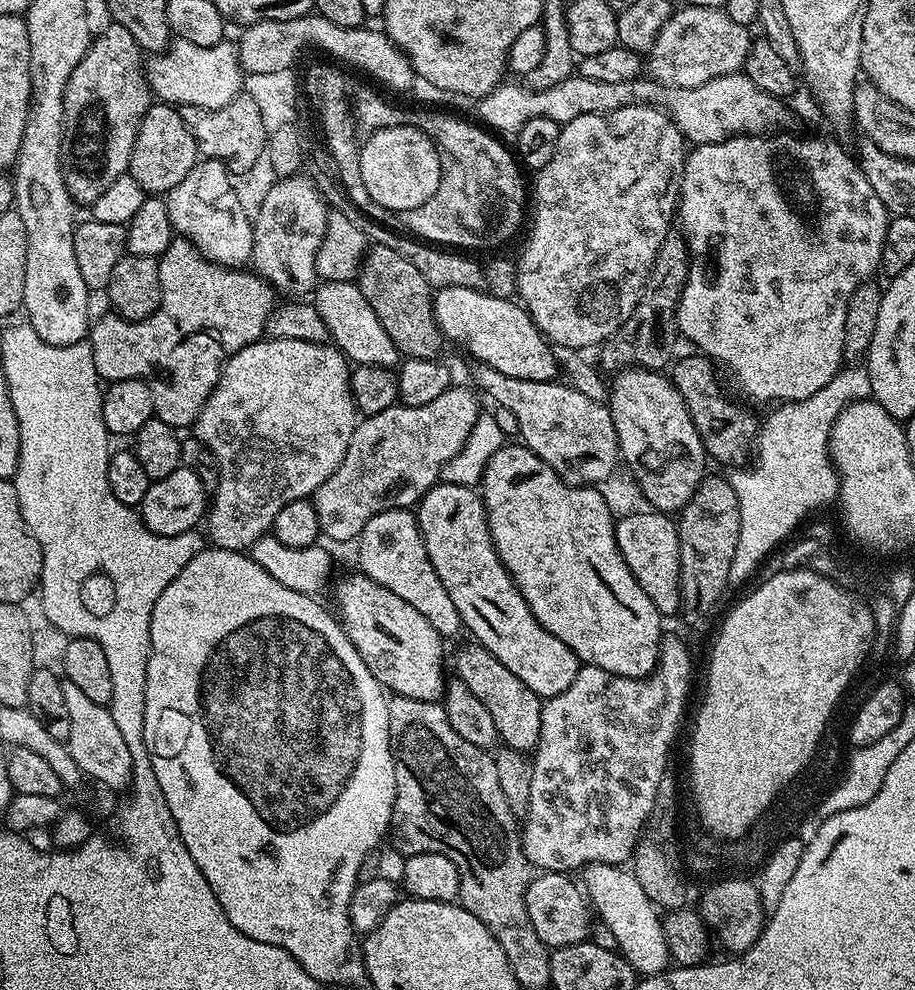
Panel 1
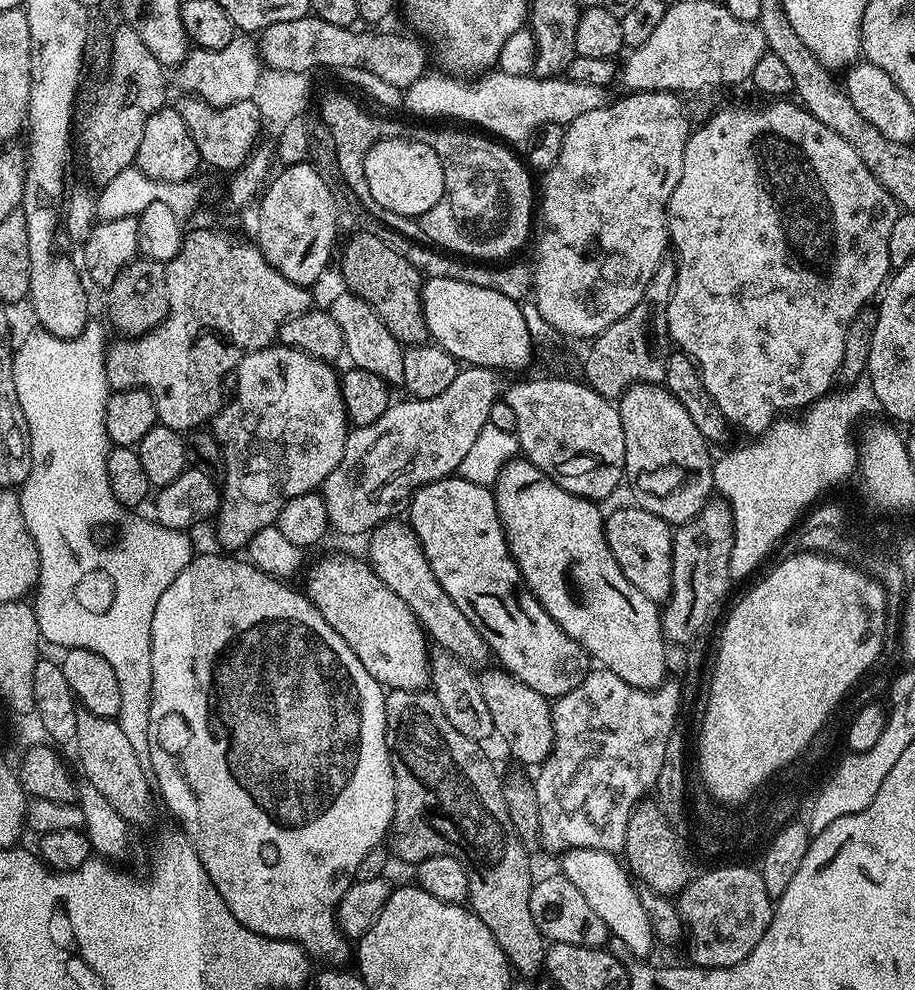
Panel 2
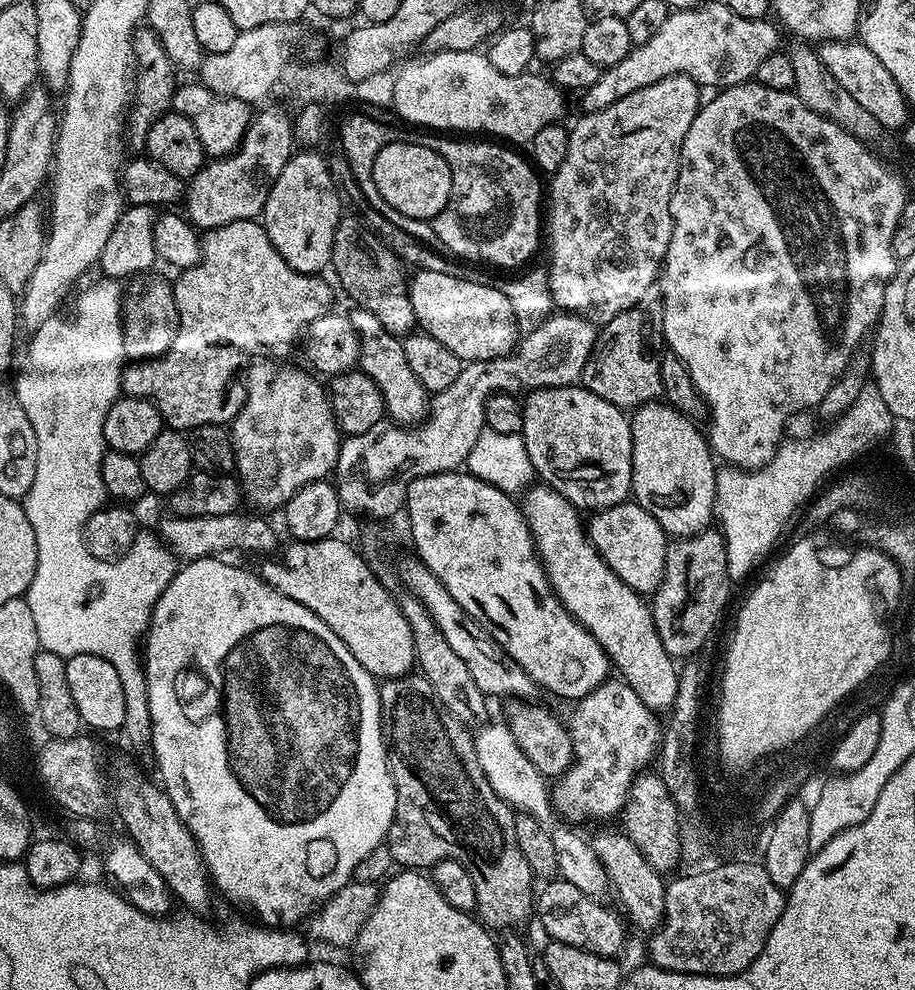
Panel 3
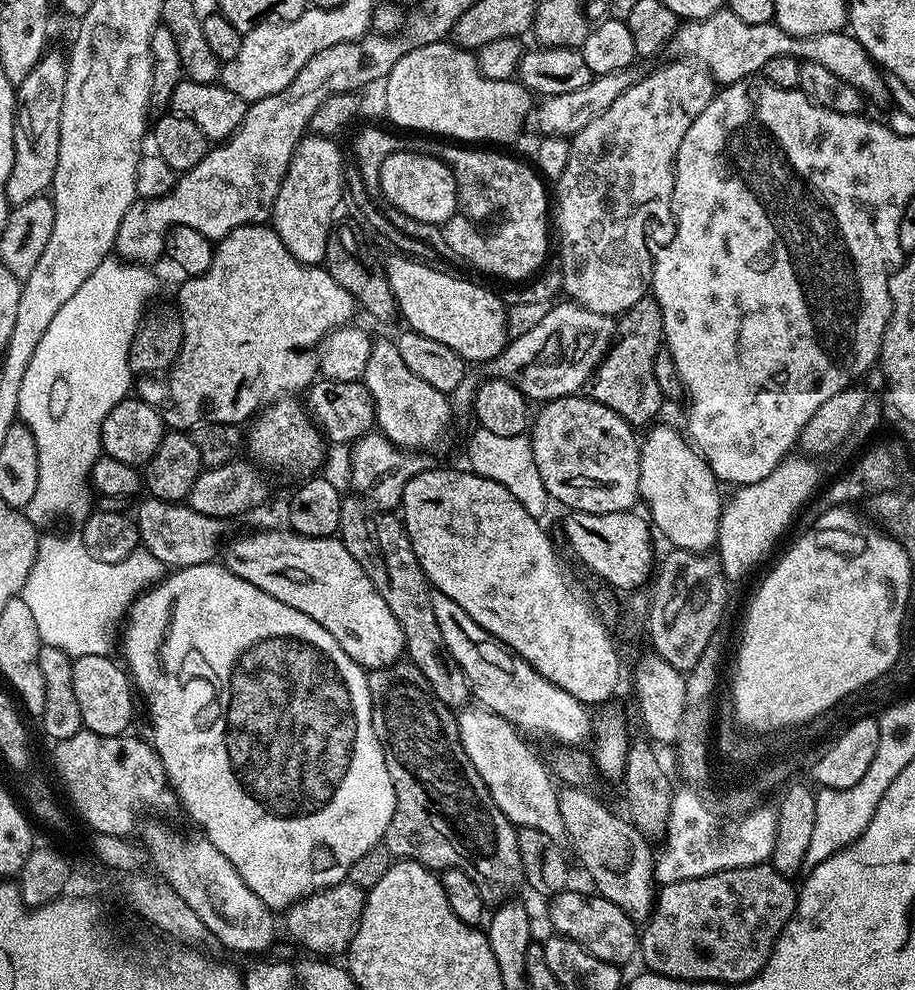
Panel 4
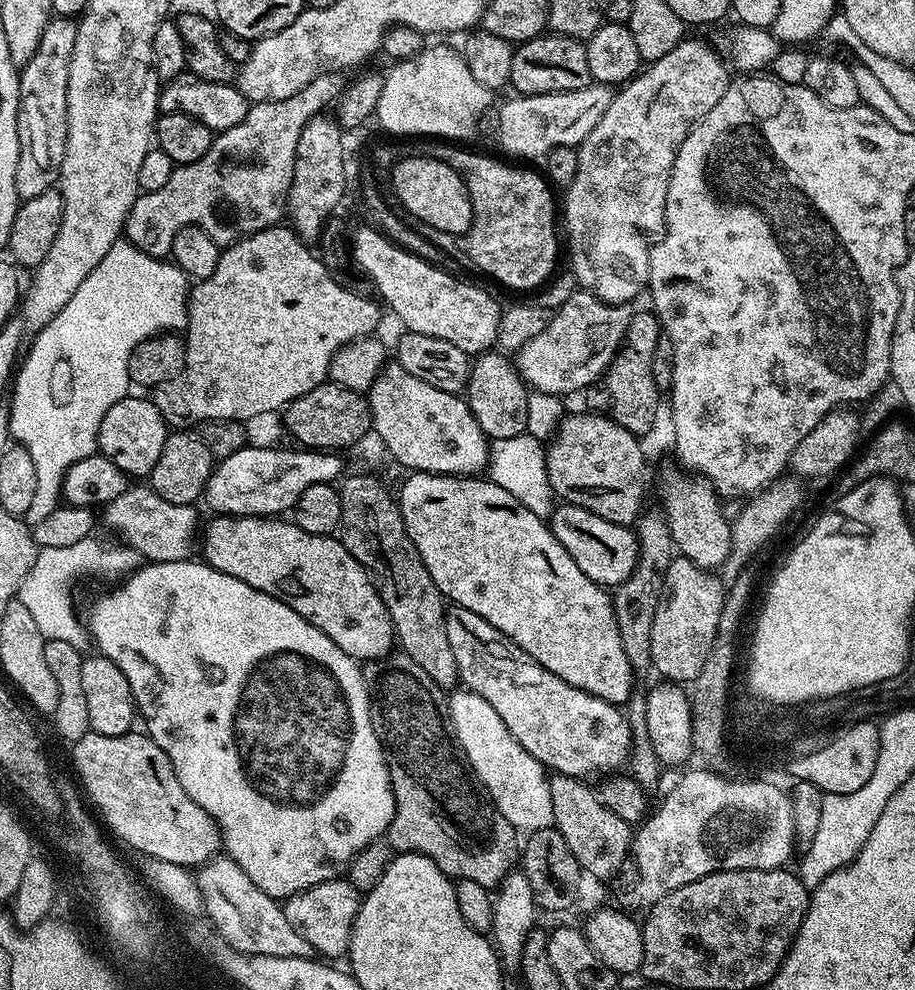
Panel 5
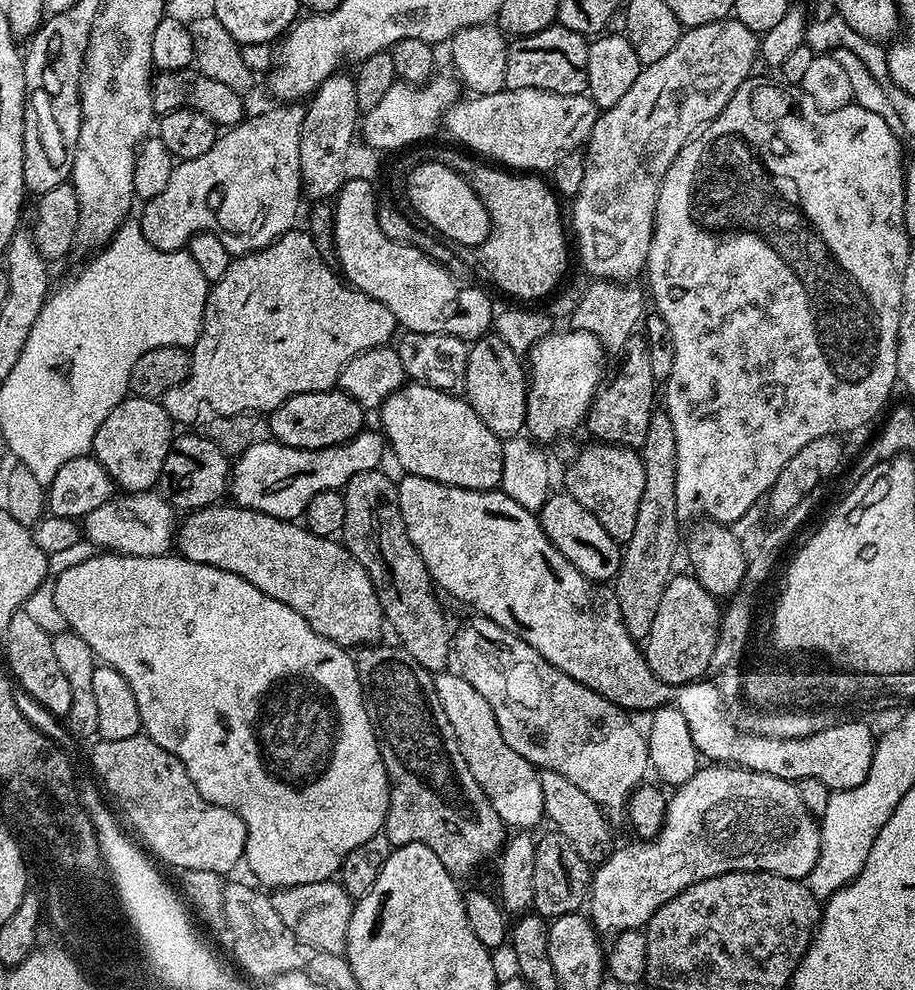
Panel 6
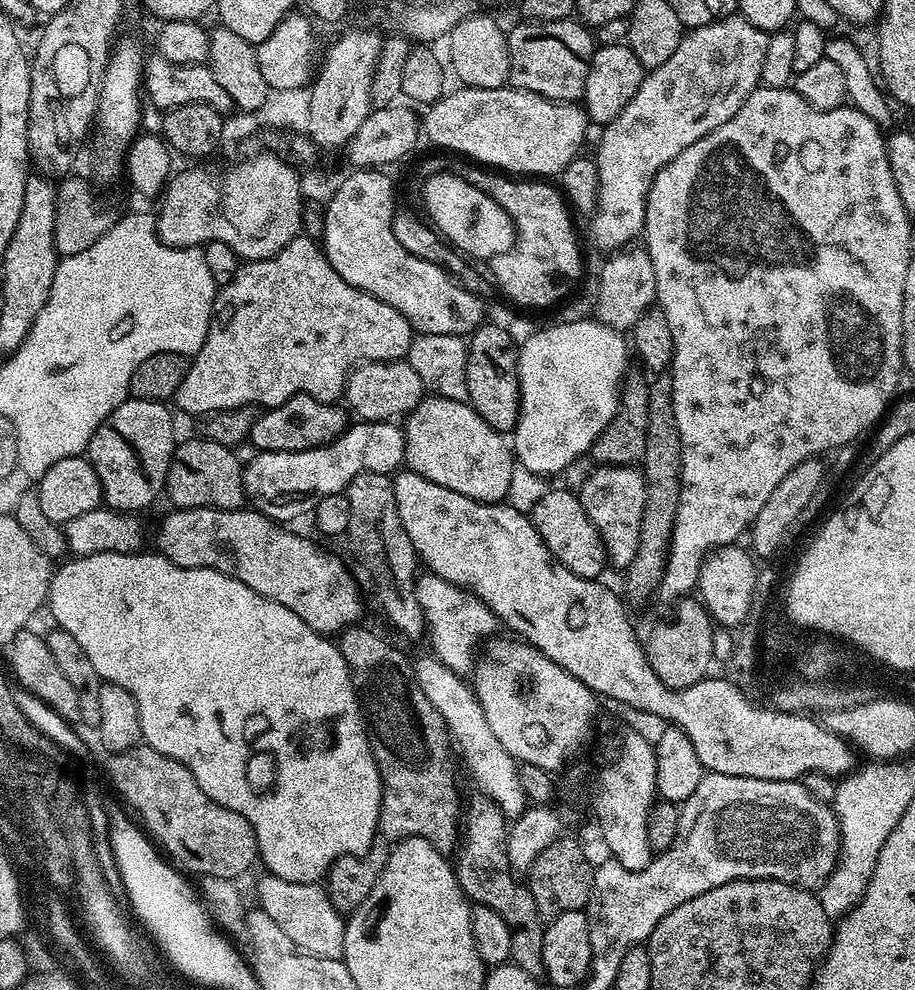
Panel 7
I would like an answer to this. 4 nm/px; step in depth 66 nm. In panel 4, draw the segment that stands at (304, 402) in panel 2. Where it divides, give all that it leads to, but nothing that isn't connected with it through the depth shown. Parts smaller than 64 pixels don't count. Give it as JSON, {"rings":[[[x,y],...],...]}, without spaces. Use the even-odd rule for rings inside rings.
{"rings":[[[299,399],[277,400],[275,404],[270,404],[263,409],[251,425],[252,433],[249,436],[247,433],[246,448],[247,451],[248,448],[252,451],[251,459],[257,465],[265,464],[265,466],[260,465],[265,469],[273,468],[276,472],[284,471],[292,476],[308,478],[319,469],[316,467],[324,460],[326,441],[324,433],[317,428],[312,417],[308,415],[307,407],[296,400]]]}

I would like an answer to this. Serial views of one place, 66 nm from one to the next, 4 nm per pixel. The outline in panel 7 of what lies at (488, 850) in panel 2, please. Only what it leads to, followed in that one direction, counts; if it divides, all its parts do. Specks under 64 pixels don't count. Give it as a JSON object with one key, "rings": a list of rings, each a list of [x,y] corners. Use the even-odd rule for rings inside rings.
{"rings":[[[353,626],[338,636],[338,647],[348,664],[352,685],[360,701],[362,715],[370,729],[372,756],[380,771],[380,785],[384,787],[380,803],[378,832],[389,842],[408,840],[411,836],[430,842],[439,852],[448,854],[457,847],[458,833],[462,828],[462,796],[456,789],[456,764],[452,761],[454,748],[442,714],[430,706],[430,698],[422,694],[414,675],[413,665],[398,649],[375,636],[368,628]]]}

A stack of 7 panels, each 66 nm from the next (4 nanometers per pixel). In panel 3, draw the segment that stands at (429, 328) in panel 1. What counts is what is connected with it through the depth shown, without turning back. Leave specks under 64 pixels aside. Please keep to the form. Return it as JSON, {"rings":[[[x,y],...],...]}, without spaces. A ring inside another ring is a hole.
{"rings":[[[341,219],[334,230],[330,272],[336,275],[335,283],[338,288],[340,283],[341,290],[353,300],[351,303],[355,307],[374,314],[374,318],[378,318],[390,334],[403,338],[417,327],[414,306],[408,293],[410,276],[404,273],[406,265],[363,223],[353,220]]]}

